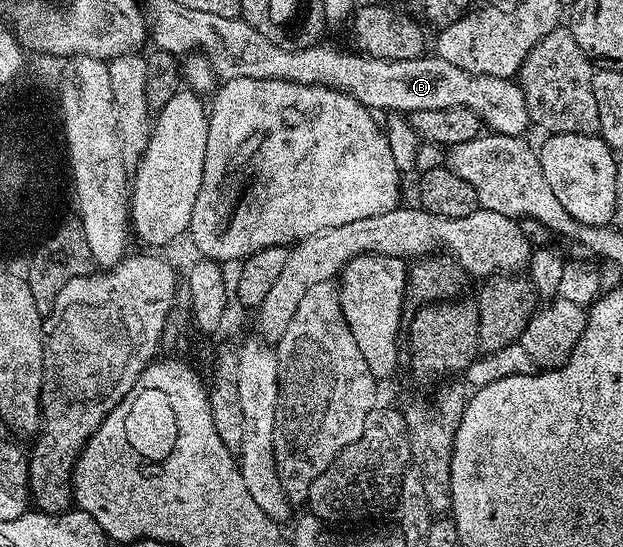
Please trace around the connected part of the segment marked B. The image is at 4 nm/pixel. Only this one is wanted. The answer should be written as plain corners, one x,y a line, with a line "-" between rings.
195,16
199,40
207,44
204,56
215,56
212,67
216,77
261,78
262,80
297,80
304,84
321,84
347,92
357,102
372,110
384,108
387,114
410,114
421,110
468,108
500,136
522,137
529,128
525,94
514,79
505,76
473,76
434,54
408,60
376,60
366,54
338,52
335,48
316,46
305,50
281,50
265,34
257,34
249,22
239,16
215,20
211,16

